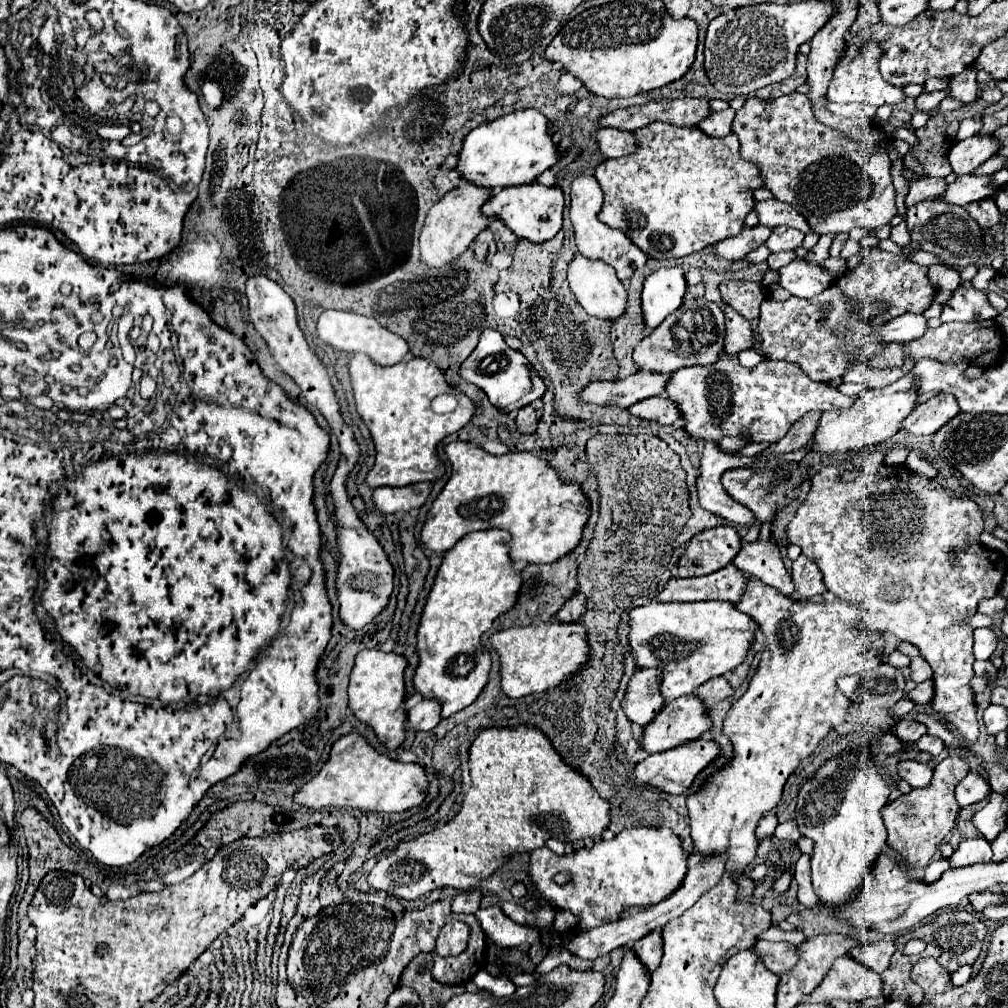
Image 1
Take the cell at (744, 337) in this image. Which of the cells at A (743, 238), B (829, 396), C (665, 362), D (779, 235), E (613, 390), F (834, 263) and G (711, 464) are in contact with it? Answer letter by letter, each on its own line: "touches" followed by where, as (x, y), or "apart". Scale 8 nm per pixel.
A: apart
B: touches (729, 354)
C: touches (725, 327)
D: apart
E: apart
F: apart
G: apart

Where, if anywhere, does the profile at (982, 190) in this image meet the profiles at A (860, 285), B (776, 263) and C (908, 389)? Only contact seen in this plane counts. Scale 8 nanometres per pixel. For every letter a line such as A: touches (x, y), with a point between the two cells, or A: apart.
A: apart
B: apart
C: apart

